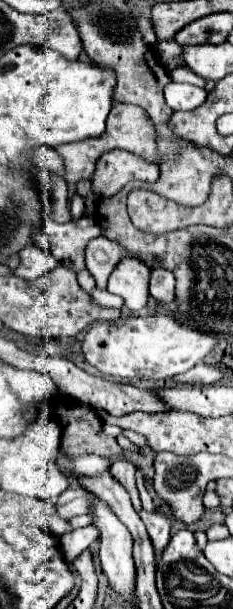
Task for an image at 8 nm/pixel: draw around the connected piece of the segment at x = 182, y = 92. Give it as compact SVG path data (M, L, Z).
M170 82L164 88L164 98L172 110L194 110L206 100L206 90L192 84Z

